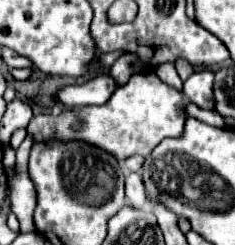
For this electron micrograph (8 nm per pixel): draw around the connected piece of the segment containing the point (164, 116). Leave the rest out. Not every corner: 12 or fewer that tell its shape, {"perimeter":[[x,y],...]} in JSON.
{"perimeter":[[145,69],[105,105],[37,115],[35,141],[81,139],[117,159],[181,137],[183,93]]}

